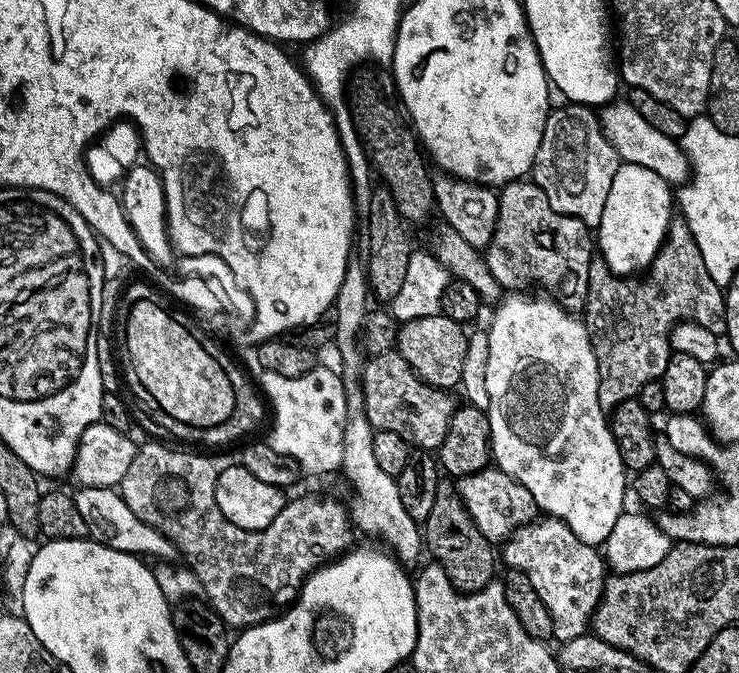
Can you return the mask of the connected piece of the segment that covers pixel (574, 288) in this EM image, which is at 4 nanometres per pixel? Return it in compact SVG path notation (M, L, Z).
M530 178L511 180L499 189L500 213L496 229L486 249L490 272L504 290L516 290L519 284L541 284L545 293L551 294L556 303L569 310L583 309L588 300L588 267L594 255L594 236L589 225L578 218L562 214L550 206L550 198Z

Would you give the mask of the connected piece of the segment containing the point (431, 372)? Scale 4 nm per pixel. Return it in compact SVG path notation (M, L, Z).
M437 314L403 321L396 335L395 351L400 352L402 358L406 358L408 367L430 386L456 390L461 387L468 339L469 333L465 325L449 316Z

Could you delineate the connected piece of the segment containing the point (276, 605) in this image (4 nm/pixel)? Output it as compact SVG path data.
M141 443L126 478L122 478L118 485L118 491L139 520L157 528L176 545L177 553L188 559L187 567L202 582L207 603L224 619L229 629L243 630L264 624L283 612L299 597L301 586L317 568L341 555L340 516L312 516L312 520L308 520L308 516L283 516L279 513L278 518L274 518L274 522L261 532L242 530L242 526L234 526L234 522L227 520L222 510L218 510L217 471L217 465L212 465L208 456L179 452L164 444Z

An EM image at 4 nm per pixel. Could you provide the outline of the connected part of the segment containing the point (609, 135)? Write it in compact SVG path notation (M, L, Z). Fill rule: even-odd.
M620 98L599 109L600 125L606 138L614 146L614 150L625 164L646 166L646 170L654 170L658 178L662 178L670 186L683 185L689 179L688 155L673 137L662 134L662 130L654 130L638 110L629 104L627 99Z

